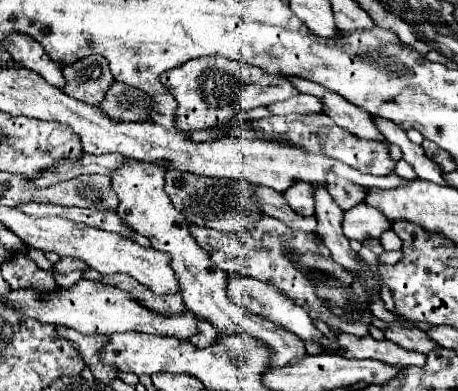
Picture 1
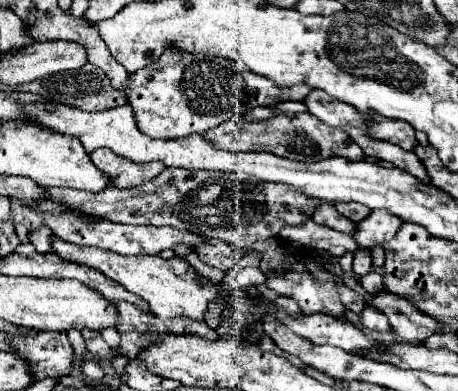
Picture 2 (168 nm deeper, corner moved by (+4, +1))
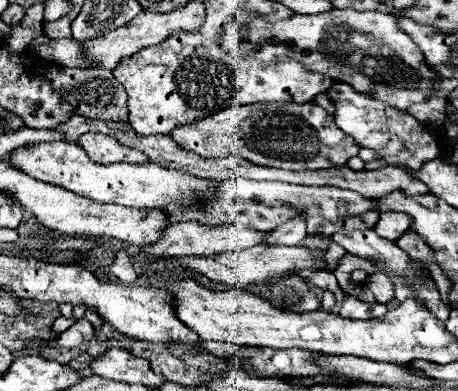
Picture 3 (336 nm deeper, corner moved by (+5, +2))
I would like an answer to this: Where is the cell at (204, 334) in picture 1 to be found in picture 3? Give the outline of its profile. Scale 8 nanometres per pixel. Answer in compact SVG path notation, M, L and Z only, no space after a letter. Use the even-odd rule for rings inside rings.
M295 218L295 220L291 220L291 222L285 222L281 228L273 230L273 232L267 236L265 244L267 244L267 246L271 246L271 244L295 246L295 244L299 244L305 236L307 236L307 232L305 232L305 222Z

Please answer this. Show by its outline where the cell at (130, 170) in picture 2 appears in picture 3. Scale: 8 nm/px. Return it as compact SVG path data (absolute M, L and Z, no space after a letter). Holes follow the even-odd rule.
M83 134L77 140L79 146L85 148L85 152L89 154L89 158L93 158L93 162L97 164L113 164L113 162L129 162L129 164L149 164L149 158L133 148L127 148L123 144L119 144L115 138L105 136L105 134Z

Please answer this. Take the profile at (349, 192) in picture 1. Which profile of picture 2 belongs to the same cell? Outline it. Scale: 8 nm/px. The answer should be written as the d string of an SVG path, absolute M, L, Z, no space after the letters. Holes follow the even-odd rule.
M336 203L336 209L338 213L342 213L344 217L348 217L350 221L362 221L370 215L370 209L366 209L364 205L358 205L358 203Z

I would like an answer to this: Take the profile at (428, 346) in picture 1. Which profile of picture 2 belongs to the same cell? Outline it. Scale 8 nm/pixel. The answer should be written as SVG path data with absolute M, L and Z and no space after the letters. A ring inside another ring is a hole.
M364 307L364 311L360 313L360 325L366 329L372 329L372 331L378 331L378 333L392 331L384 313L378 313L378 309L374 309L374 307Z

